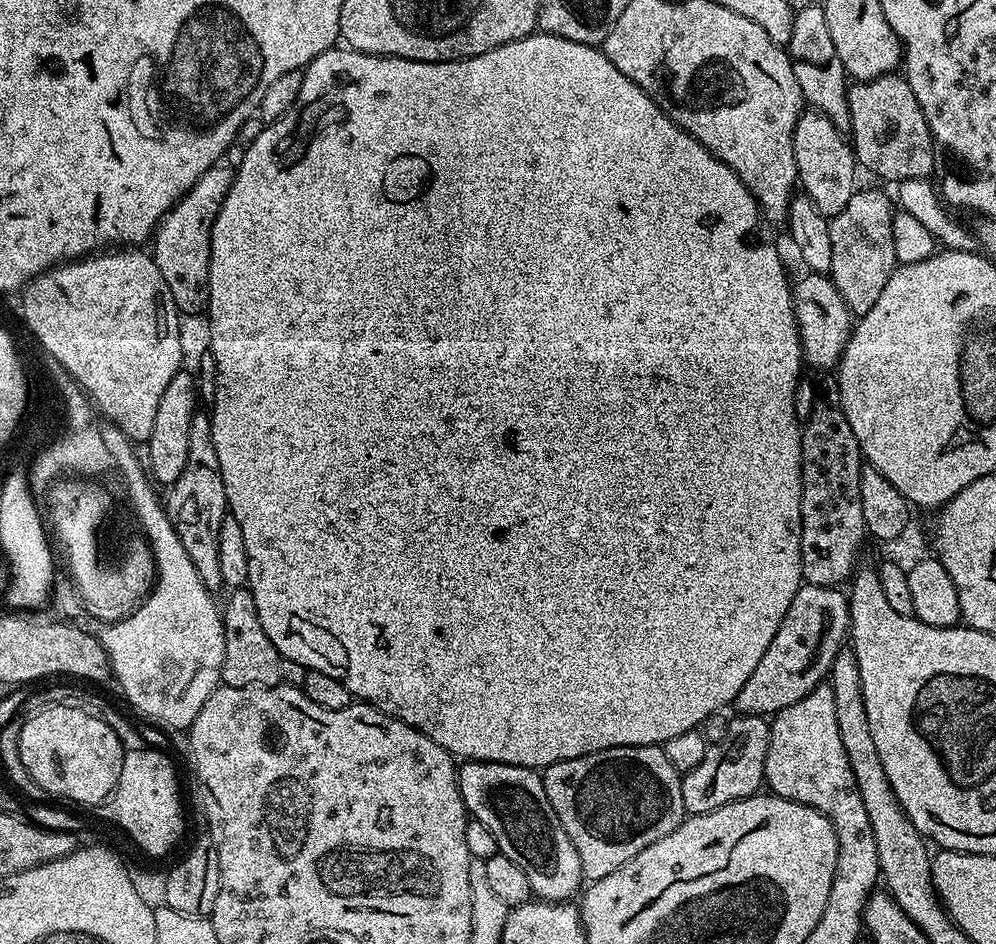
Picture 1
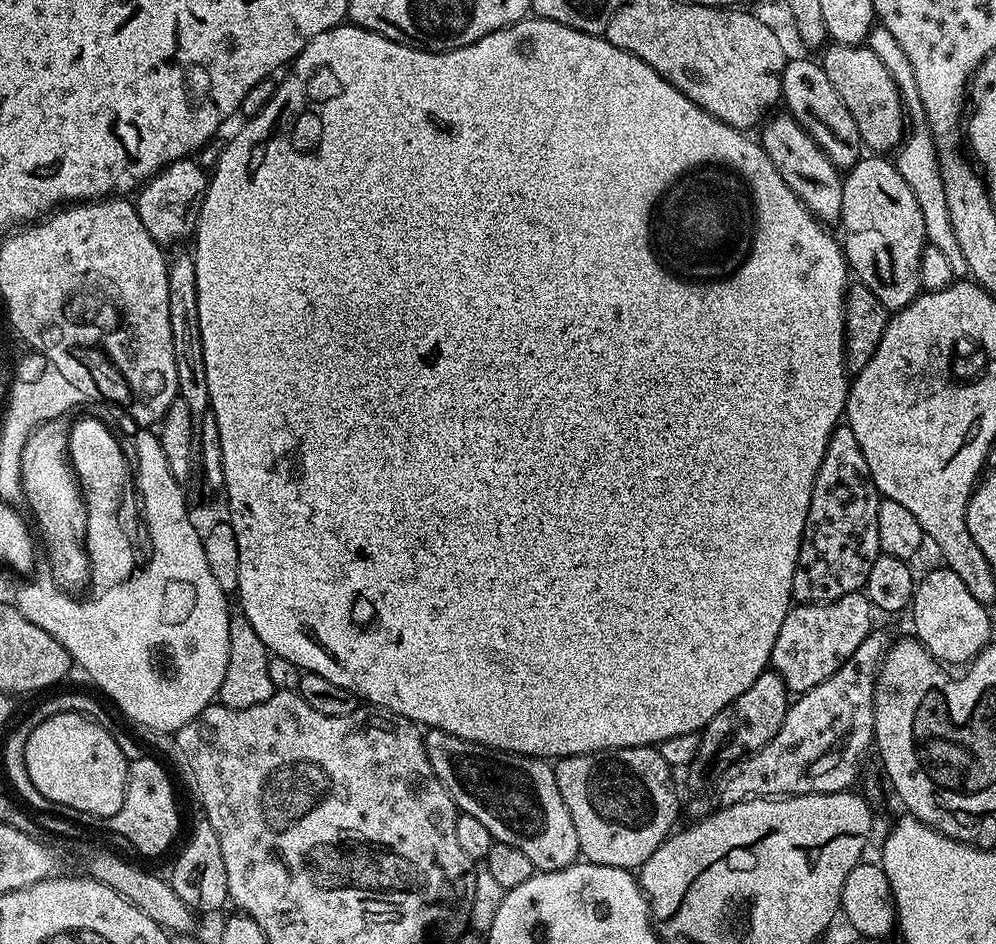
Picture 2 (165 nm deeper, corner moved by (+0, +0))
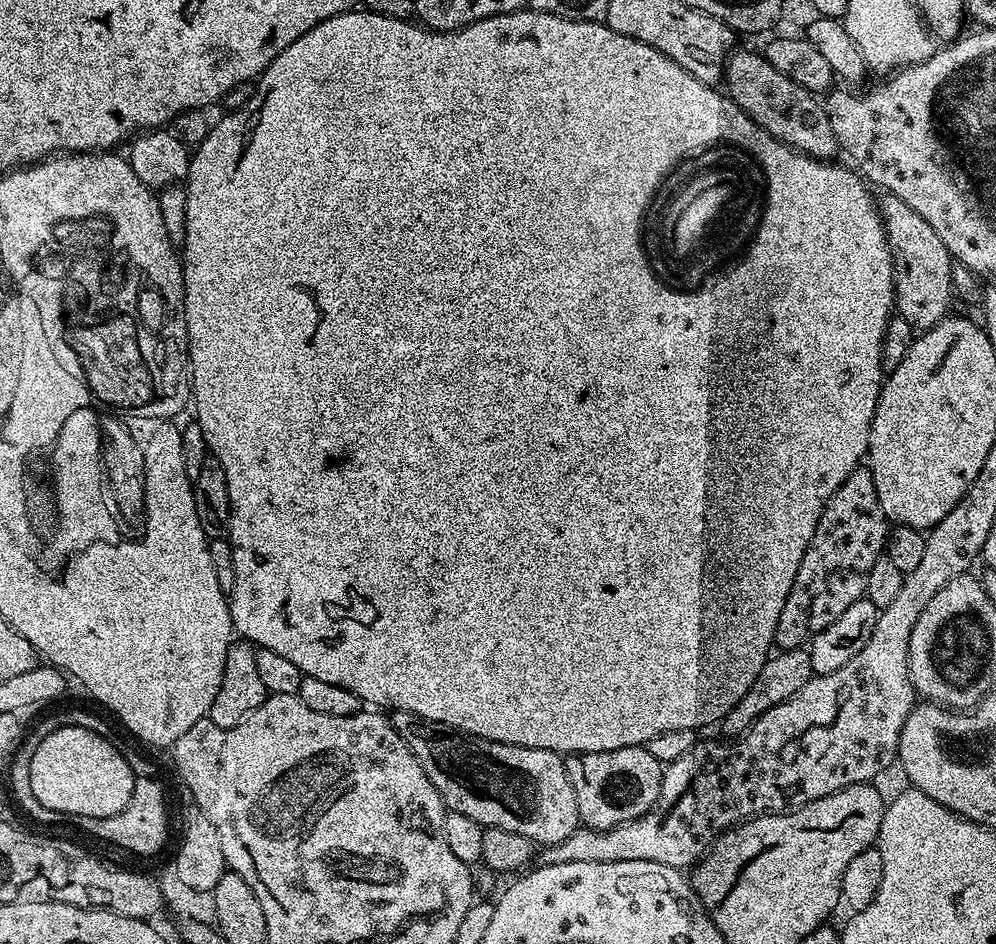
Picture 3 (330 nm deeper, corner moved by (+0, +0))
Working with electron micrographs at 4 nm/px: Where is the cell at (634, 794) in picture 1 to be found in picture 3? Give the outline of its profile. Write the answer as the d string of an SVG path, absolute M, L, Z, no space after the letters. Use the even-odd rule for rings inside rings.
M626 746L618 750L602 750L601 752L578 752L564 756L564 769L570 778L570 786L574 790L574 798L578 802L578 814L583 827L592 828L595 832L605 832L652 811L662 786L664 768L644 746Z

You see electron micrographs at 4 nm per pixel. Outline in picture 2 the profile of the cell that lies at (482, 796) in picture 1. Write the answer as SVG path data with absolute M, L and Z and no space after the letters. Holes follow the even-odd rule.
M437 728L423 733L426 758L460 812L478 818L497 844L514 846L530 858L536 872L569 868L580 856L570 810L558 794L555 767L538 756L500 752Z

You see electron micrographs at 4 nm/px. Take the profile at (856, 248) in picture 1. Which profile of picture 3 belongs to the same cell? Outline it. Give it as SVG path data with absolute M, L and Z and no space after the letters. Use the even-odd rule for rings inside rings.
M887 194L881 195L881 197L878 200L880 217L884 220L884 233L888 236L888 245L892 251L892 273L894 274L894 294L896 295L895 311L902 318L906 318L906 322L910 322L910 326L914 330L932 328L938 321L949 315L951 308L948 307L954 304L951 280L953 258L946 250L946 246L942 246L942 238L938 238L938 234L934 234L934 229L922 217L914 214L914 210L910 210L910 206L906 206L906 202L902 202L902 198Z

